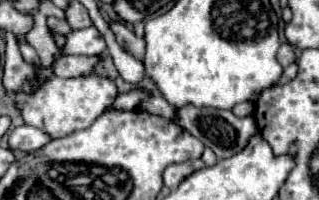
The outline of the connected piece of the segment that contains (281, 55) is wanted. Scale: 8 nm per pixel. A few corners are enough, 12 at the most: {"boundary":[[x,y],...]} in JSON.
{"boundary":[[289,43],[279,47],[277,59],[281,67],[295,61],[295,49]]}

